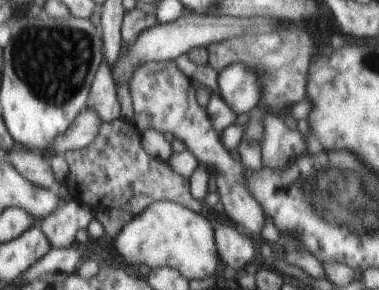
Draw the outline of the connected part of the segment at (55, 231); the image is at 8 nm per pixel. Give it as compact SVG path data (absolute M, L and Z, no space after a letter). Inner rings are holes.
M69 200L61 203L48 216L42 217L38 225L55 248L70 247L75 243L74 235L78 229L86 229L94 214L86 203Z

